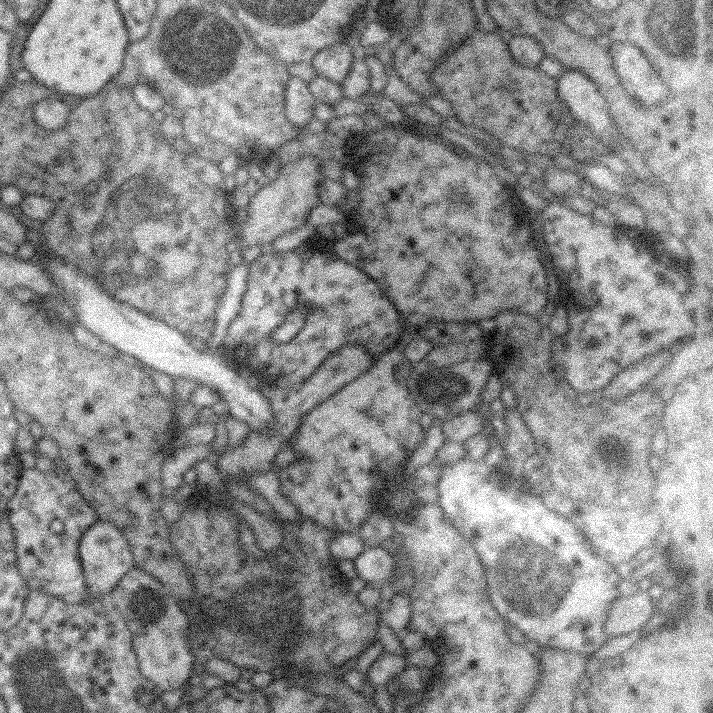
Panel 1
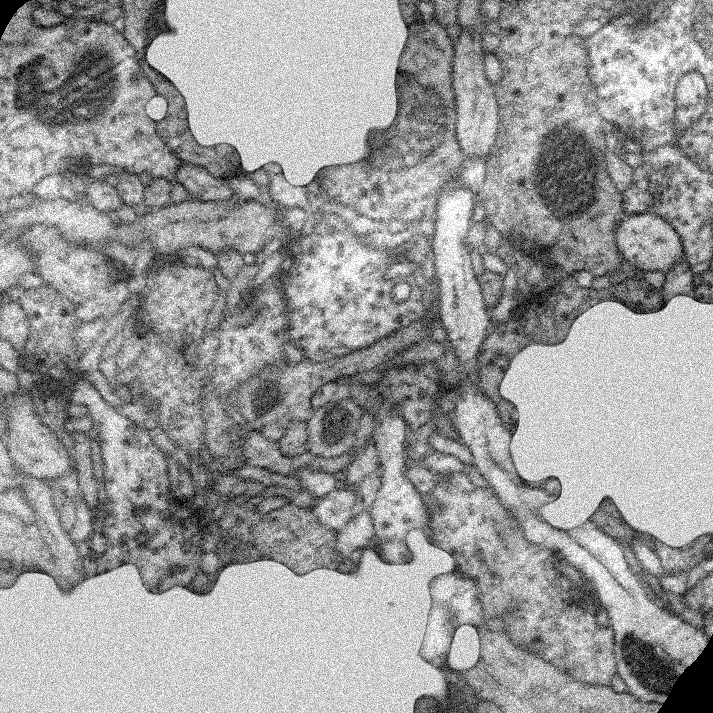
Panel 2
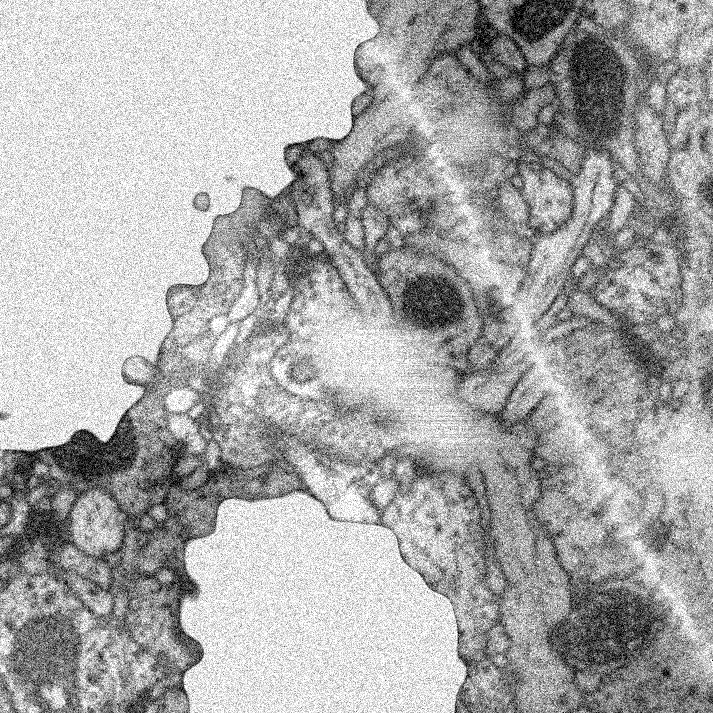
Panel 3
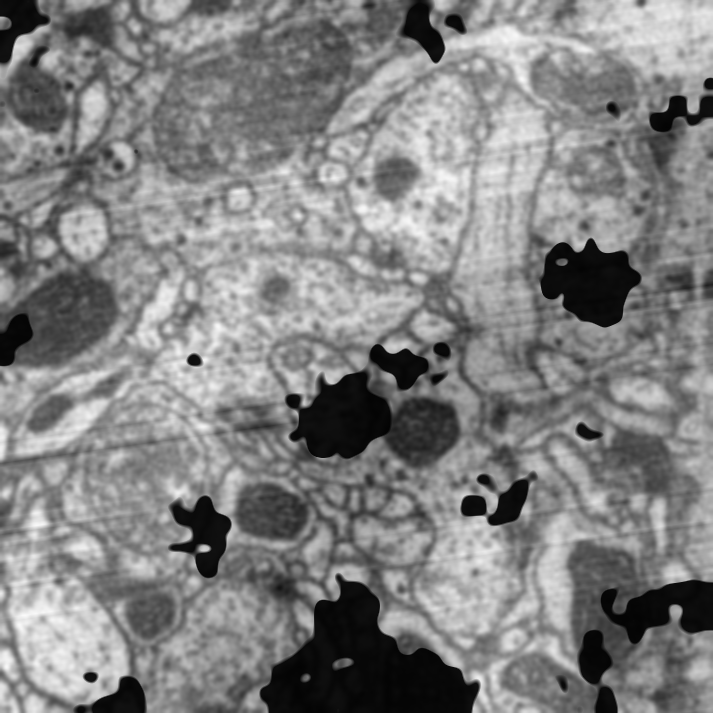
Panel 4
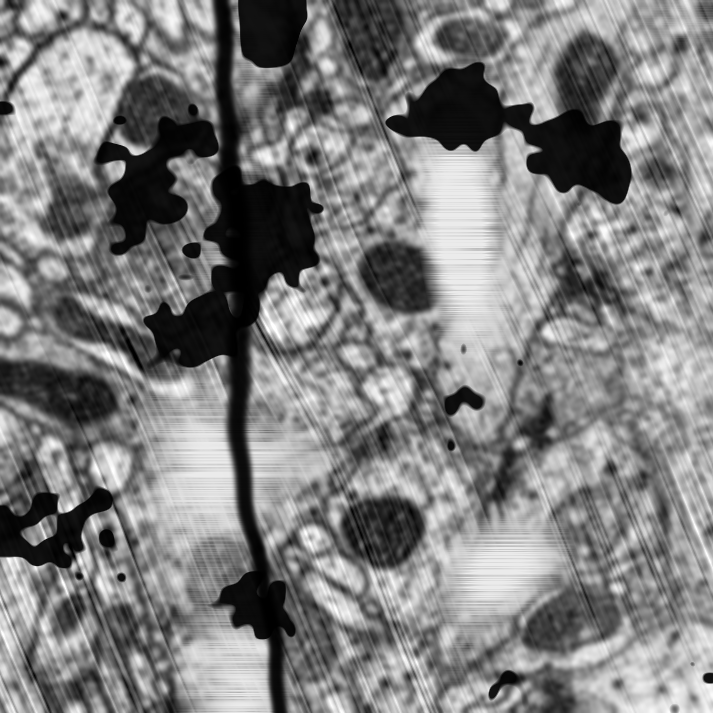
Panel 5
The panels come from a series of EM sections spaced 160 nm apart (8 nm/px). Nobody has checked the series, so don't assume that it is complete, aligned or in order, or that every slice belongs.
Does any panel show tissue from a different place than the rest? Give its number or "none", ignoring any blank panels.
none

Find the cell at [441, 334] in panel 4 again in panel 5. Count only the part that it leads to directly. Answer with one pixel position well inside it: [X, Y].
[390, 388]

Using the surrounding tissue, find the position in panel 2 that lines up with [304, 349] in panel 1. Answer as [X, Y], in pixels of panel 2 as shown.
[379, 309]

